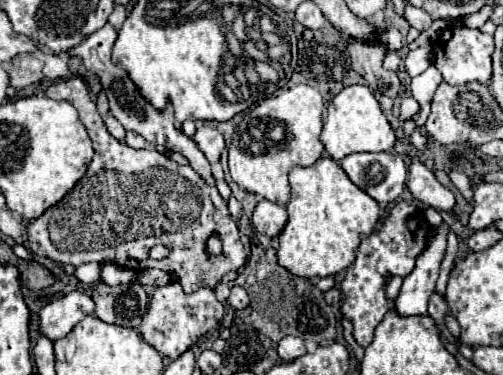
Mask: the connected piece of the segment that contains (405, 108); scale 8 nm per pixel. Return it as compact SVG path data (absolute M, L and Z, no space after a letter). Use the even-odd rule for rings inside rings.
M405 97L399 105L399 121L405 123L407 119L411 119L413 115L417 115L419 111L419 103L413 99L413 97Z

